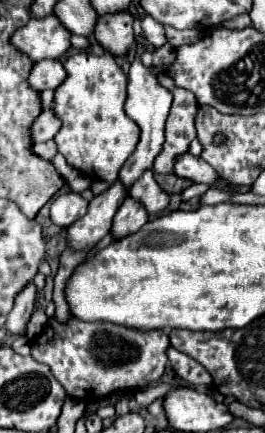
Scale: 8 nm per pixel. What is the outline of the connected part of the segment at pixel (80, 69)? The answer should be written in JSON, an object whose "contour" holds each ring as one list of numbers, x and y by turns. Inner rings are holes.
{"contour":[[80,51,64,59,64,67,68,77,54,95,54,113,62,121,62,129,54,137,58,151,84,175,114,183,120,167,140,141,140,127,124,113,128,79,110,53,98,57]]}

